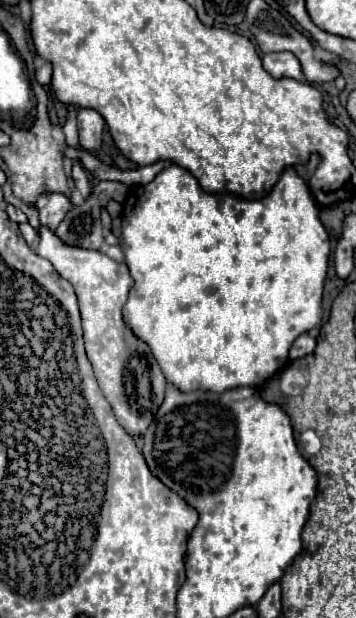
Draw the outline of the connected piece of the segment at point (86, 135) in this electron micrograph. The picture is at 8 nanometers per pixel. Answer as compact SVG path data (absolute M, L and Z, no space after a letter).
M78 109L78 133L82 147L98 151L102 143L102 129L104 129L104 119L98 111Z

